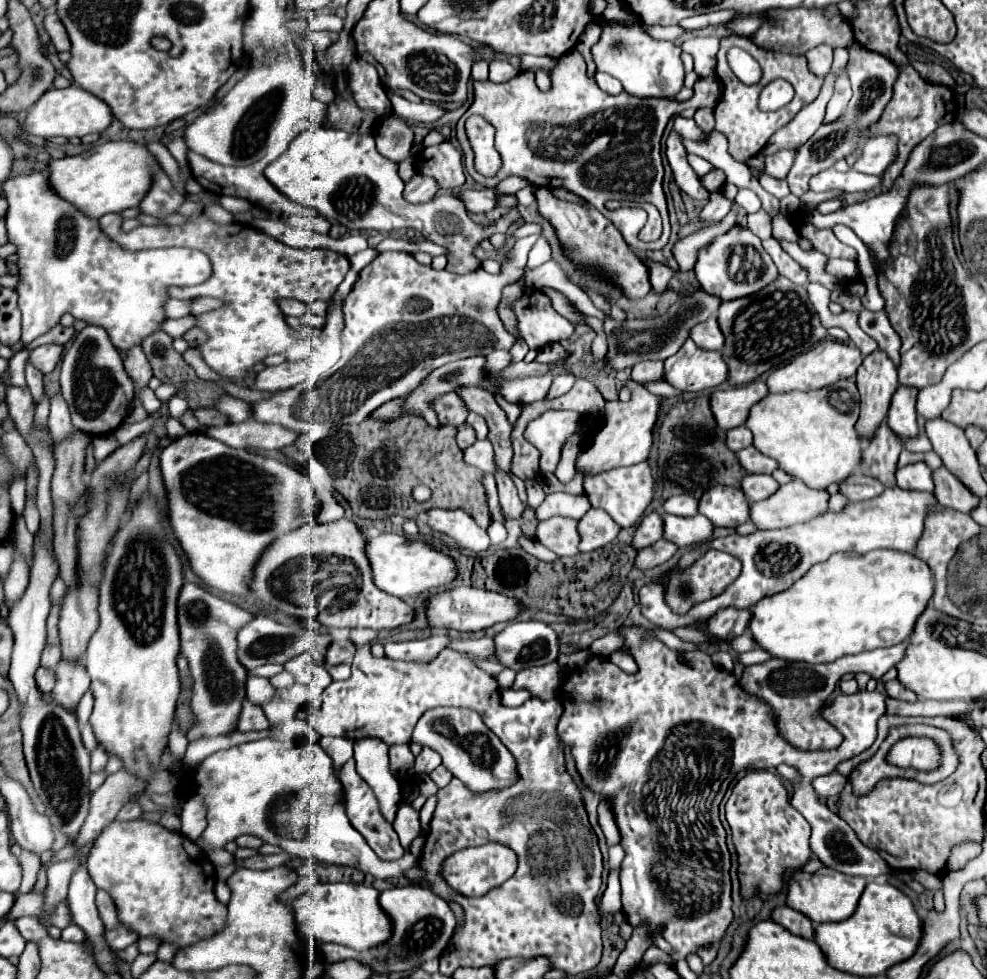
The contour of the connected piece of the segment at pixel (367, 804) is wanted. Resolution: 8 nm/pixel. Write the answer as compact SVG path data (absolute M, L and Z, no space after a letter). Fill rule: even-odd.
M348 760L340 772L338 778L342 782L342 790L344 790L344 808L346 808L346 816L350 820L350 824L364 836L364 840L368 842L368 846L376 852L376 856L380 860L398 860L404 854L404 848L400 846L398 834L394 832L392 824L384 818L380 818L380 808L378 808L378 800L376 796L372 796L372 790L368 788L368 784L364 784L364 780L360 780L360 776L356 774L354 768L354 760Z

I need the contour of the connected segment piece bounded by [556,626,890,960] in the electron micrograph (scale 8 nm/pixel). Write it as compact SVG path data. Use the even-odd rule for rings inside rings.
M620 626L618 632L640 670L636 674L626 674L606 656L590 656L586 664L570 670L562 684L562 692L570 694L570 702L564 706L556 732L560 742L570 748L576 770L582 776L582 784L594 794L600 794L614 812L614 820L620 830L620 844L626 852L620 866L622 912L632 928L646 924L650 926L650 934L654 934L662 926L660 936L672 944L674 960L684 960L698 948L716 944L724 938L732 922L732 900L728 886L726 832L718 818L718 804L740 770L776 768L782 762L798 768L802 782L794 786L792 806L812 824L810 844L814 856L824 866L850 876L878 878L890 874L888 864L878 856L878 852L866 848L858 840L856 832L818 800L812 788L814 778L834 772L838 762L864 752L876 740L876 720L886 712L888 698L882 680L878 680L874 692L864 690L852 696L840 694L822 708L820 716L842 734L842 744L838 748L802 752L780 736L768 702L760 700L760 696L748 696L748 692L738 686L734 674L712 664L710 654L696 652L696 668L688 668L678 662L680 654L676 650L670 650L664 642L650 636L646 628Z

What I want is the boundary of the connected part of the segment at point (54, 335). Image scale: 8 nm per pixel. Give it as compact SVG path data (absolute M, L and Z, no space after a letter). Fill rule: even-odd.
M58 324L58 328L52 328L50 334L44 334L44 336L40 336L40 338L36 338L34 342L30 342L30 344L26 346L26 350L34 350L34 348L44 346L44 344L66 344L72 336L74 336L74 328L62 328L62 326Z

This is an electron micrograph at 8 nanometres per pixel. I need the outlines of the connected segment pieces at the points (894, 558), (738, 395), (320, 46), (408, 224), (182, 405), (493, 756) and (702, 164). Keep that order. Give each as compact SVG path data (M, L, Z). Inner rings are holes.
M874 550L868 554L836 552L824 564L816 564L788 592L760 600L752 610L750 632L760 648L776 658L808 664L834 662L846 654L888 648L908 640L916 620L926 610L934 594L934 576L930 566L914 554L898 550Z
M756 380L756 382L740 386L740 388L728 388L728 390L714 392L712 394L712 412L716 416L716 422L724 430L744 426L744 422L748 420L750 408L768 394L770 392L768 392L768 386L764 380Z
M310 32L308 40L316 52L322 52L324 48L328 48L330 44L338 40L338 34L336 32Z
M324 126L300 132L286 152L264 170L264 176L290 200L318 210L318 214L336 220L350 230L418 230L426 240L450 250L446 270L456 274L474 272L480 264L480 260L472 256L474 246L484 238L490 238L494 232L504 232L504 226L508 228L518 218L518 214L512 212L496 224L482 228L468 218L464 202L454 192L438 194L428 204L412 206L402 198L404 182L398 176L398 164L376 150L372 136L348 134L344 130Z
M174 394L174 396L168 400L168 410L170 410L170 416L172 416L172 418L178 418L178 416L182 416L182 414L188 410L188 402L186 402L180 394Z
M438 706L424 712L414 728L412 740L436 750L442 756L442 764L474 792L506 788L516 782L516 760L512 760L512 754L496 734L486 734L482 716L472 708Z
M688 154L688 162L692 164L692 168L694 168L694 172L696 172L698 176L704 176L704 172L710 172L710 170L712 170L712 164L706 162L704 158L696 156L696 154Z

